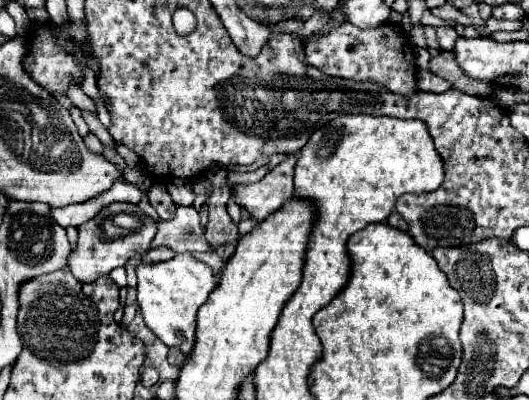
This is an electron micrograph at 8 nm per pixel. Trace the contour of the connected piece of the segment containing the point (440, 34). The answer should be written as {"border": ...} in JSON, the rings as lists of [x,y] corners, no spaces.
{"border":[[[437,28],[437,40],[443,50],[451,50],[455,46],[457,38],[458,34],[455,32],[455,28]]]}

